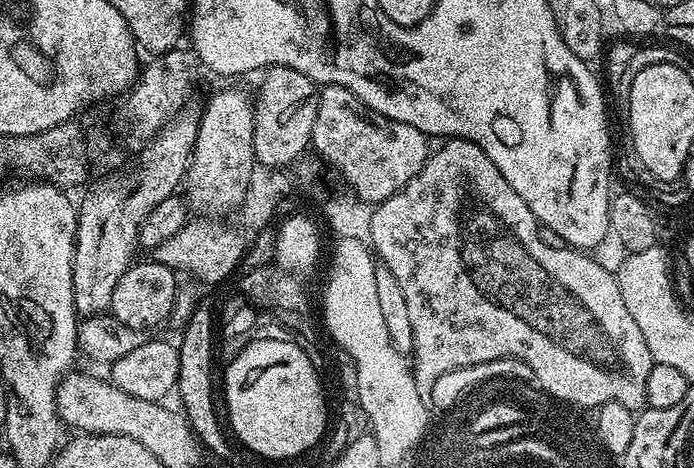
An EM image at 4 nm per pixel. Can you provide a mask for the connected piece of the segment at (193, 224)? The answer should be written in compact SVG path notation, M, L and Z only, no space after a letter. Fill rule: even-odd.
M193 217L172 238L166 238L160 246L151 249L151 259L177 273L190 272L206 284L218 284L235 270L244 254L243 233L235 225L224 223L228 222L211 217Z

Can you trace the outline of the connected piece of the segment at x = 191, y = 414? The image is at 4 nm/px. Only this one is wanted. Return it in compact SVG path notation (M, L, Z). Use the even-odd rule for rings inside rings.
M197 306L188 320L182 324L182 330L184 333L181 334L180 340L178 339L180 353L174 392L177 397L180 395L181 406L179 407L197 441L208 450L220 448L223 445L219 433L222 420L221 417L220 420L216 417L216 404L212 401L212 356L214 360L218 352L218 324L216 320L212 321L210 309Z

